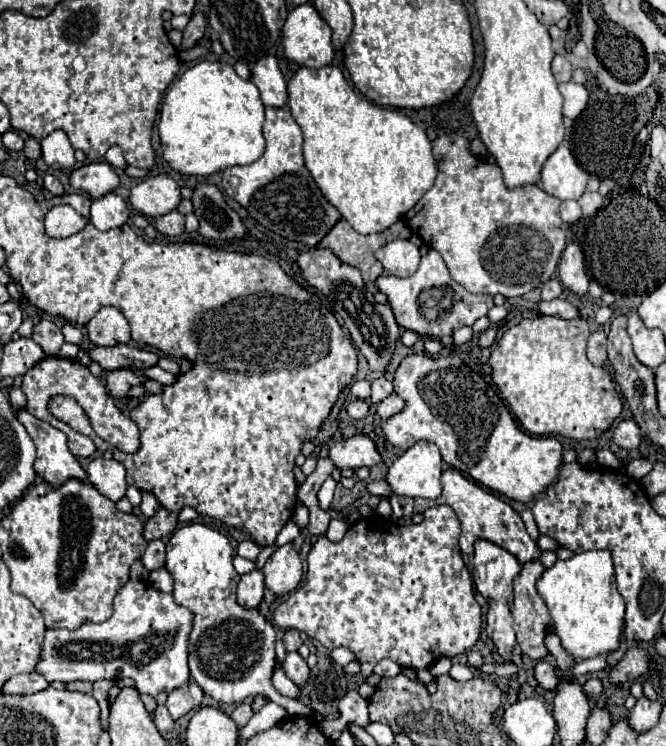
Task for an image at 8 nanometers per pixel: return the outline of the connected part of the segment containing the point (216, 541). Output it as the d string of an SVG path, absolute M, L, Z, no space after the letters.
M184 524L174 530L166 544L166 570L174 578L174 600L194 612L194 630L190 634L190 674L196 680L196 684L210 694L218 702L226 704L240 704L248 696L262 694L268 700L276 702L278 706L286 708L292 718L310 718L312 710L304 704L298 704L294 698L284 698L276 692L272 686L272 670L276 664L274 656L274 640L276 632L270 622L258 612L258 610L246 610L236 604L236 586L238 586L238 572L234 572L232 566L232 546L228 538L204 524Z

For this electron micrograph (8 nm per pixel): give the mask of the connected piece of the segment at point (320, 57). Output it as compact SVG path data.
M312 4L296 6L282 28L284 56L298 66L322 68L332 62L334 46L330 26Z

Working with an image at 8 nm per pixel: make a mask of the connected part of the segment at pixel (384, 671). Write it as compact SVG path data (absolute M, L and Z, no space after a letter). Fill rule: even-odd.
M384 658L384 660L380 660L380 662L374 666L374 674L382 676L382 678L398 676L398 672L400 672L400 666L398 666L394 660L390 660L390 658Z

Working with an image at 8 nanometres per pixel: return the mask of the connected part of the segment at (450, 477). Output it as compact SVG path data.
M454 468L452 470L446 470L442 474L442 488L444 488L442 490L442 496L436 498L436 500L416 498L414 500L414 512L422 514L424 510L428 510L434 504L446 504L446 506L450 506L456 512L456 516L458 516L458 520L462 524L460 550L464 554L472 554L474 552L474 542L476 540L488 540L488 542L494 542L500 548L508 550L510 554L514 554L520 560L520 564L526 564L526 562L532 562L532 560L538 560L540 558L540 548L528 536L520 514L514 512L514 508L510 504L502 502L492 492L484 490L478 482L466 478L460 470L454 470Z

